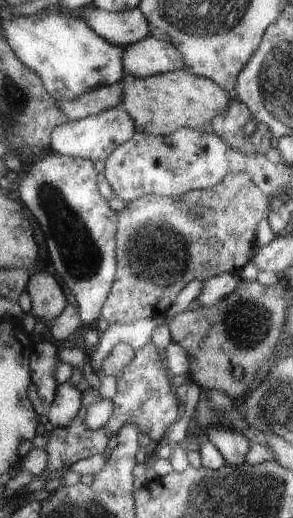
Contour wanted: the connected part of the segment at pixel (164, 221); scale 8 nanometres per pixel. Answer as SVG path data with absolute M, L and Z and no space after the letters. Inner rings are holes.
M224 174L216 184L208 188L190 190L180 196L145 195L126 202L123 209L116 212L116 232L114 232L114 258L116 272L110 290L99 310L98 319L106 322L132 324L137 320L165 314L178 292L191 280L205 281L222 273L235 273L254 256L256 224L265 218L269 206L268 198L252 182L250 174Z

